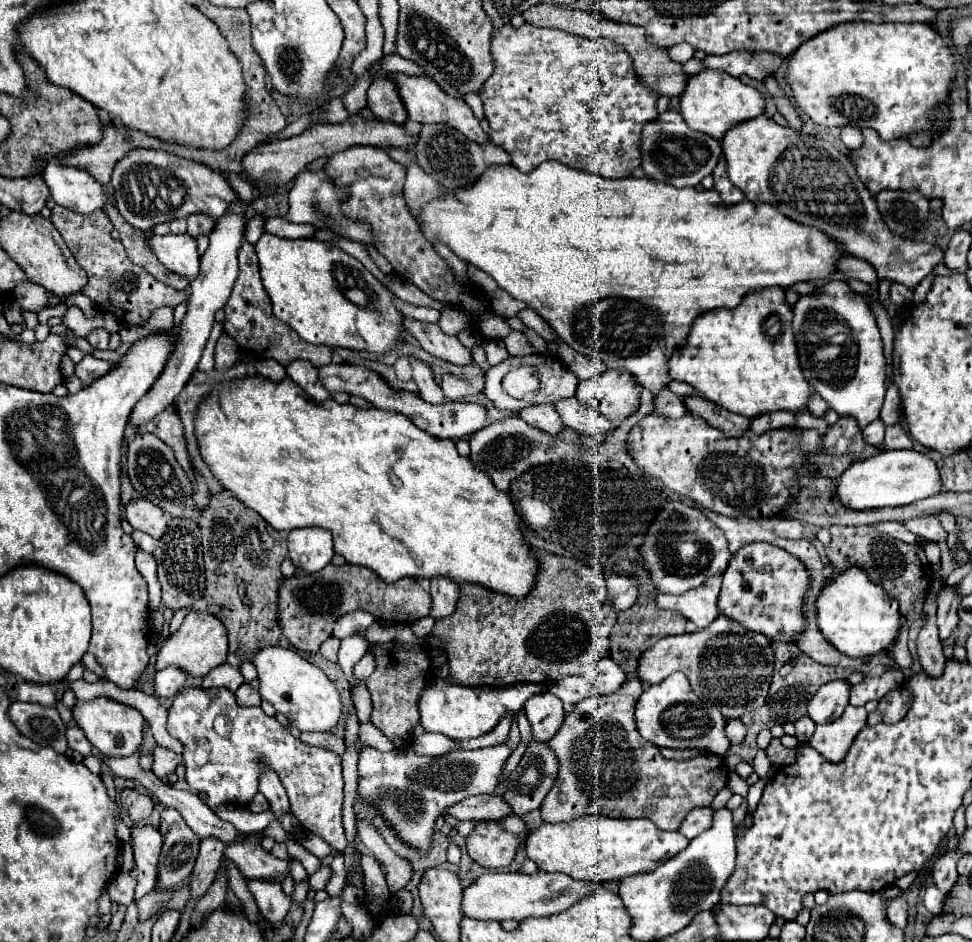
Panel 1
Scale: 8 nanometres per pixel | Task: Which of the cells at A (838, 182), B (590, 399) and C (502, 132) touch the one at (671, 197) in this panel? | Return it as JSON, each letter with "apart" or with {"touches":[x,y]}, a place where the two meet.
{"A":{"touches":[800,222]},"B":{"touches":[628,371]},"C":{"touches":[568,166]}}

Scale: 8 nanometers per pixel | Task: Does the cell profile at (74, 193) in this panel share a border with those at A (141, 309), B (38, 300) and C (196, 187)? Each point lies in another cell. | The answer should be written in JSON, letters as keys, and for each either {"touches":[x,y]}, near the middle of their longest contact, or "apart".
{"A":{"touches":[79,213]},"B":"apart","C":{"touches":[111,193]}}

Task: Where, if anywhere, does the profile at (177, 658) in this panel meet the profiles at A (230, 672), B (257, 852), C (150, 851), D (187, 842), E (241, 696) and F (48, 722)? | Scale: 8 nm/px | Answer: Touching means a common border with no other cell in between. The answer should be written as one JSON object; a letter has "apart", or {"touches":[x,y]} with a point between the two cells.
{"A":{"touches":[214,668]},"B":"apart","C":"apart","D":"apart","E":"apart","F":"apart"}

